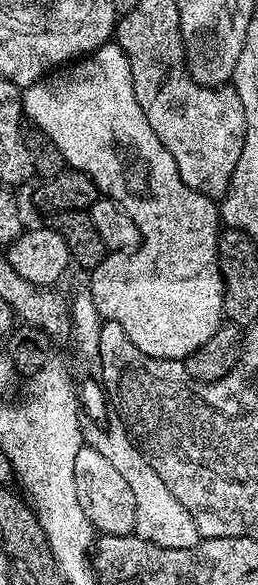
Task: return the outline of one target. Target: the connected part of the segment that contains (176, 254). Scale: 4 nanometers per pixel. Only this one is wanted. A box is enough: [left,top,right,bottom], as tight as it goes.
[22,44,224,359]

